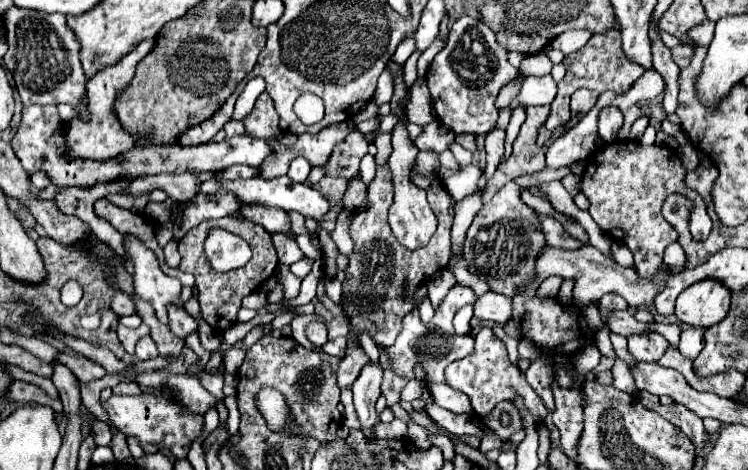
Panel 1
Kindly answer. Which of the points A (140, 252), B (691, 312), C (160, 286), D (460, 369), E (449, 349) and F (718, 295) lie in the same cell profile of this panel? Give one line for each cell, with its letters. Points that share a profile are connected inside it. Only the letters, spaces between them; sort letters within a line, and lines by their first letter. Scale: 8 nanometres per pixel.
A C
B F
D
E

